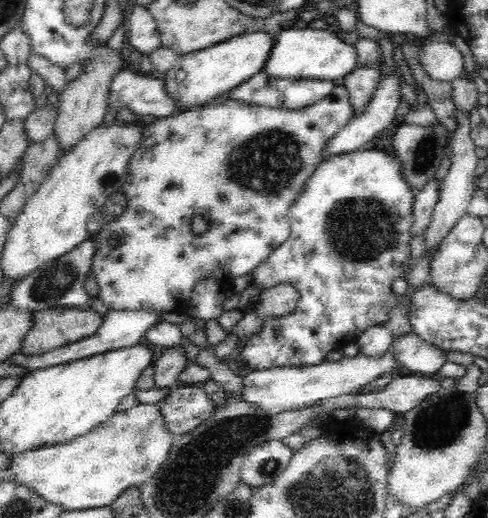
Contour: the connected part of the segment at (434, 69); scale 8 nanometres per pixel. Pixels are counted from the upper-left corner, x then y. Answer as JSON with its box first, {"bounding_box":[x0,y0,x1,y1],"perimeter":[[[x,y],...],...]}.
{"bounding_box":[420,42,463,82],"perimeter":[[[433,42],[422,48],[420,63],[431,80],[452,82],[463,69],[463,57],[451,43]]]}

